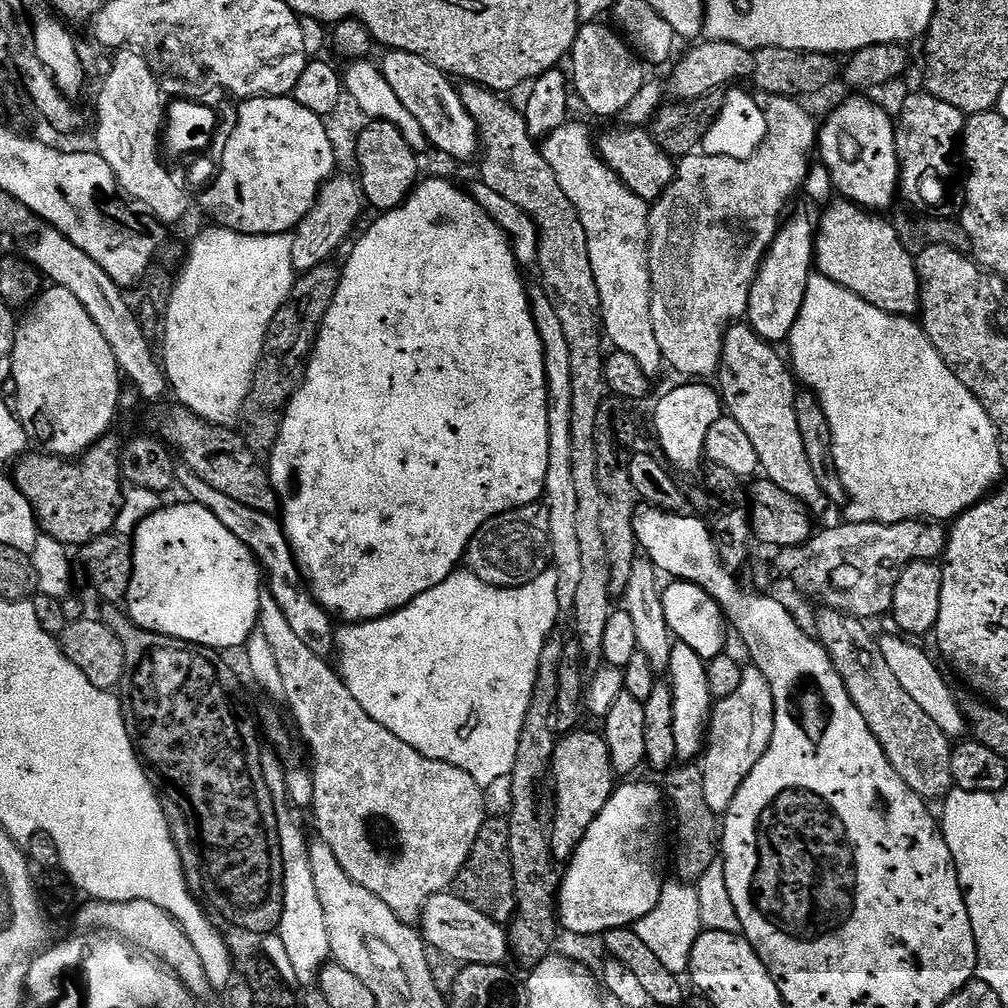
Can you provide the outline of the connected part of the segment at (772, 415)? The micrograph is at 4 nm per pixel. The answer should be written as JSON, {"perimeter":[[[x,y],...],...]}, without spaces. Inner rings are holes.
{"perimeter":[[[748,322],[731,325],[724,342],[722,369],[718,374],[719,391],[727,415],[737,420],[759,451],[762,472],[786,494],[794,494],[816,514],[830,508],[824,487],[818,482],[814,466],[808,457],[809,441],[804,441],[804,428],[800,425],[800,412],[796,409],[798,381],[790,367]]]}

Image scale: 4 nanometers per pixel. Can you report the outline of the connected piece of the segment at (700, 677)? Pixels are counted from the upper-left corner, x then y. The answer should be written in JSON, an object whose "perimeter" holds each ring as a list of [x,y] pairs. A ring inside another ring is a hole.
{"perimeter":[[[680,641],[672,645],[668,674],[674,677],[675,752],[679,763],[690,764],[703,753],[711,727],[714,697],[709,684],[707,663],[690,646]]]}

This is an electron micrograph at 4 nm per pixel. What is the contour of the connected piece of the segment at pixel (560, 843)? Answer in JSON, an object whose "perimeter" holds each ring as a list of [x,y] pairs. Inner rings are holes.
{"perimeter":[[[572,730],[561,735],[556,744],[552,759],[551,779],[554,784],[554,818],[550,835],[552,852],[557,861],[564,862],[575,852],[576,847],[584,841],[594,818],[602,814],[606,802],[618,787],[616,766],[612,762],[612,751],[599,731],[580,732]]]}

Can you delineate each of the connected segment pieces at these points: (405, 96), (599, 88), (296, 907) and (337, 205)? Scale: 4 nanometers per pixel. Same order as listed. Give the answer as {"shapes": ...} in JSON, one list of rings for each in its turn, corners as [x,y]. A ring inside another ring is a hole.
{"shapes":[[[[389,51],[387,55],[384,64],[382,63],[385,80],[397,92],[402,104],[421,123],[427,143],[456,160],[475,161],[481,151],[482,141],[476,122],[464,105],[457,85],[452,85],[455,83],[446,73],[426,62],[426,58],[418,58],[418,54]]],[[[588,22],[576,35],[576,41],[570,53],[570,79],[574,85],[575,95],[596,116],[619,117],[638,98],[638,94],[646,83],[644,69],[646,64],[633,51],[619,31],[607,28],[604,22]]],[[[285,823],[280,833],[282,838],[282,858],[284,859],[284,909],[278,935],[290,954],[294,974],[302,985],[317,983],[322,969],[329,963],[332,947],[326,920],[326,910],[322,908],[322,898],[318,896],[318,886],[314,884],[308,850],[309,841],[294,825]]],[[[352,174],[333,175],[320,190],[320,197],[316,205],[306,214],[306,218],[300,223],[300,227],[294,232],[294,266],[297,273],[303,274],[320,267],[321,264],[329,263],[332,255],[349,243],[348,235],[356,228],[360,215],[366,209],[366,199],[361,181]]]]}

